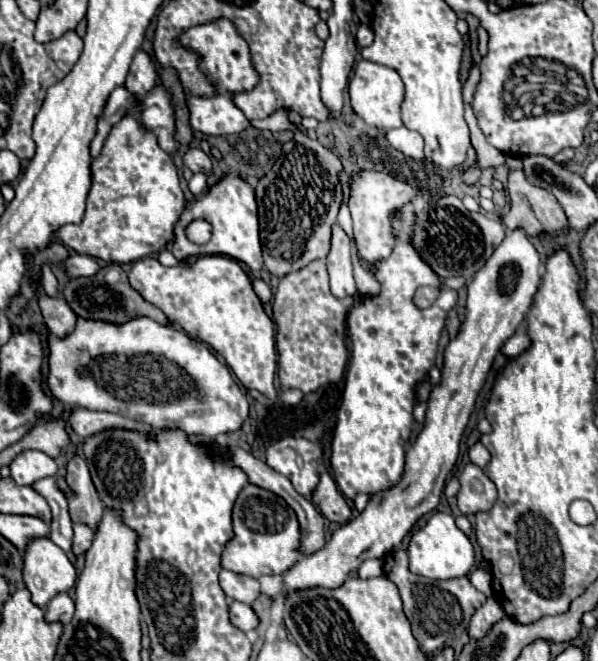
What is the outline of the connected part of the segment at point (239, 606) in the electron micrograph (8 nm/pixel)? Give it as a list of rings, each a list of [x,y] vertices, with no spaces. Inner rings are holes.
[[[230,602],[230,618],[232,618],[232,624],[238,626],[242,632],[250,632],[260,624],[260,618],[252,610],[252,606],[242,602]]]

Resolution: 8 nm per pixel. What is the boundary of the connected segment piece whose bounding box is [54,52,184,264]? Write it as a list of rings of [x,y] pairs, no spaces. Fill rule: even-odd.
[[[138,52],[130,64],[124,86],[136,98],[136,106],[116,122],[98,158],[92,160],[92,186],[86,200],[86,214],[80,224],[64,224],[54,230],[54,238],[78,254],[104,262],[128,264],[154,256],[174,238],[174,224],[184,208],[184,192],[172,156],[158,146],[158,138],[142,120],[140,100],[158,84],[154,62]]]

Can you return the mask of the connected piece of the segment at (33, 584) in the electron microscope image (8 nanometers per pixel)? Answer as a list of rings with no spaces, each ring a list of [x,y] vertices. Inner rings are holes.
[[[34,538],[22,552],[22,580],[36,606],[46,606],[58,592],[66,592],[76,582],[76,570],[66,552],[50,538]]]

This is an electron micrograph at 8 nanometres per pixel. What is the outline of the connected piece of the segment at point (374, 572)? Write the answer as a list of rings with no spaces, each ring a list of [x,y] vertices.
[[[374,558],[374,560],[364,560],[362,566],[358,568],[358,576],[362,580],[366,578],[374,578],[374,576],[382,576],[384,570],[382,570],[382,558]]]

